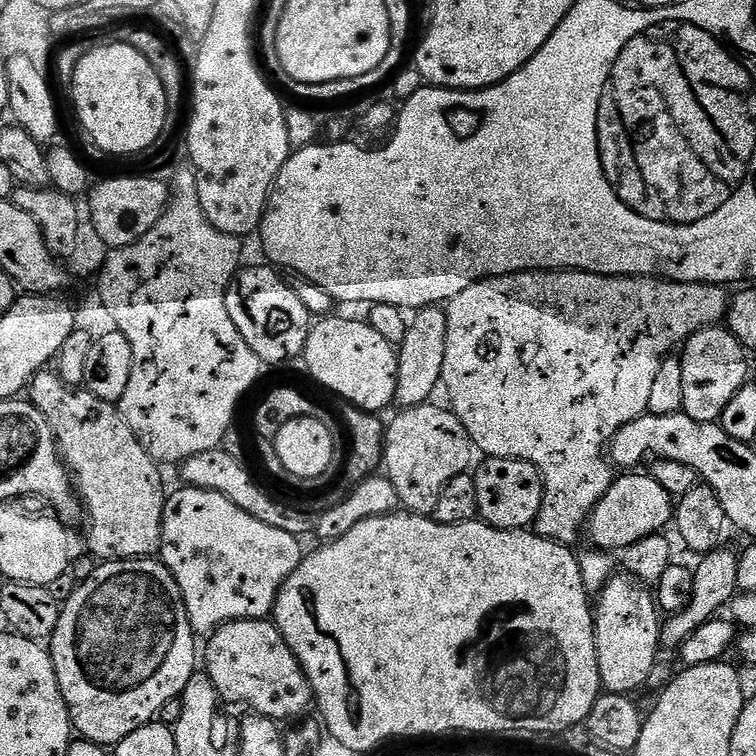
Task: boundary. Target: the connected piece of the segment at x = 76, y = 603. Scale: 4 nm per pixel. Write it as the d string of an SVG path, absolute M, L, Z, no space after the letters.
M159 559L105 560L97 563L96 569L86 579L77 583L74 594L70 594L68 601L62 605L58 626L50 641L54 674L58 678L58 690L62 690L62 698L68 707L73 729L85 740L93 740L101 746L115 746L122 742L122 738L134 734L134 730L153 723L159 717L162 706L166 706L166 702L179 700L180 695L186 690L186 682L190 682L190 678L198 670L196 643L198 637L190 626L190 618L186 614L186 606L178 582L174 582L170 570Z

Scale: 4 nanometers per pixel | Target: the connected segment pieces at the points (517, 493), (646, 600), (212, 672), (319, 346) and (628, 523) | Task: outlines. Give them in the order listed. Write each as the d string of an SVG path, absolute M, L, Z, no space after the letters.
M490 456L481 459L480 469L474 472L478 490L479 519L502 530L528 530L536 523L544 497L544 480L530 462L514 458Z
M627 574L613 575L607 586L598 593L594 604L594 623L596 625L596 653L601 685L609 692L636 694L647 685L651 671L656 668L658 657L662 652L660 646L661 613L656 606L656 597L645 585Z
M271 619L223 624L207 637L206 644L208 649L205 652L203 649L202 664L225 705L245 704L255 715L269 716L277 722L295 721L305 715L308 707L313 707L312 687L306 674Z
M339 314L327 315L323 318L317 319L315 323L308 329L308 341L304 347L302 353L302 360L308 363L308 372L321 384L324 388L329 388L336 396L341 396L342 399L348 400L349 405L362 408L365 412L374 412L377 414L383 413L383 408L390 405L396 399L396 375L398 374L398 358L396 357L397 349L390 342L386 342L386 338L382 338L382 334L378 334L378 330L374 330L374 326L368 324L367 319L360 318L360 320L347 320L344 316L338 316Z
M620 474L613 479L612 485L606 490L604 497L592 508L586 521L586 532L592 535L592 540L600 550L623 550L626 546L634 546L634 542L642 542L642 538L650 538L665 531L664 527L671 525L674 520L674 498L666 494L659 482L654 482L651 474Z

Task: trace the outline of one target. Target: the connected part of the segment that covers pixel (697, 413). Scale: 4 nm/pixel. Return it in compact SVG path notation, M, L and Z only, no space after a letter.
M724 326L701 328L682 345L679 360L682 362L682 406L694 422L715 424L730 406L730 398L749 379L746 350L736 335Z

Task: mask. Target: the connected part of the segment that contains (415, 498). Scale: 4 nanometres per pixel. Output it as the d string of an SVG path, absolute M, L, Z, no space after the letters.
M436 402L419 404L413 408L397 411L397 416L387 421L384 434L384 463L383 471L388 480L394 482L394 490L398 490L401 505L413 514L432 514L438 506L438 498L450 482L450 478L458 478L458 474L468 472L474 445L472 439L466 434L466 426L447 407L439 408Z

